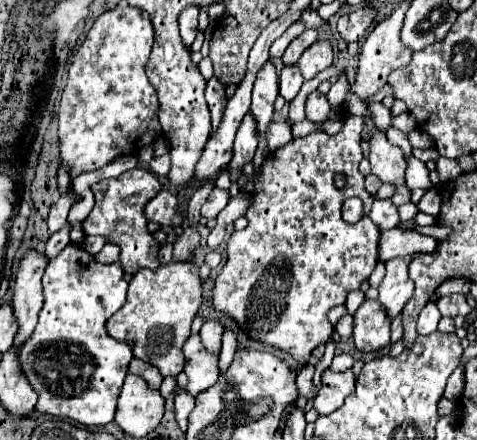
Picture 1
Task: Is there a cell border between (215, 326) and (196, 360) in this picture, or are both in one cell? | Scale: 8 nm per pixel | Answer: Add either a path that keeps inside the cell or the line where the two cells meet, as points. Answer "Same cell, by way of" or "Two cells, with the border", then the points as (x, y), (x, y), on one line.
Two cells, with the border (199, 333), (206, 350), (208, 350), (208, 352), (211, 352), (212, 354), (220, 355)

